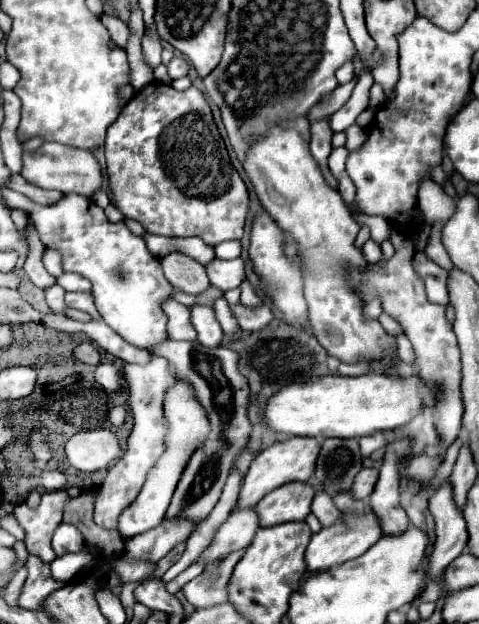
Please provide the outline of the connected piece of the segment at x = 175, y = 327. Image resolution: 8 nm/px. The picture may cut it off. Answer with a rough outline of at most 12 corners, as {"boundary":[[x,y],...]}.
{"boundary":[[168,299],[162,305],[168,315],[168,337],[194,341],[188,307]]}

